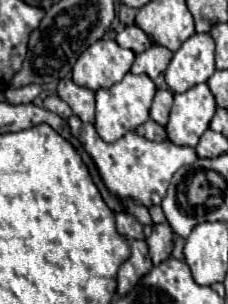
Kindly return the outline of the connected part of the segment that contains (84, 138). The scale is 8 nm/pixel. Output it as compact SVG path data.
M72 115L68 119L70 131L72 135L82 141L84 149L90 153L90 157L94 159L102 181L106 183L106 187L110 189L112 195L124 199L124 197L132 197L138 203L150 207L150 205L158 205L168 189L168 183L172 179L172 175L176 173L176 169L190 165L198 159L196 151L192 147L180 147L180 145L172 145L172 141L162 141L162 143L154 143L148 141L144 137L140 137L136 131L126 133L124 137L120 137L114 143L106 143L94 129L92 123L84 123L80 121L76 115Z

